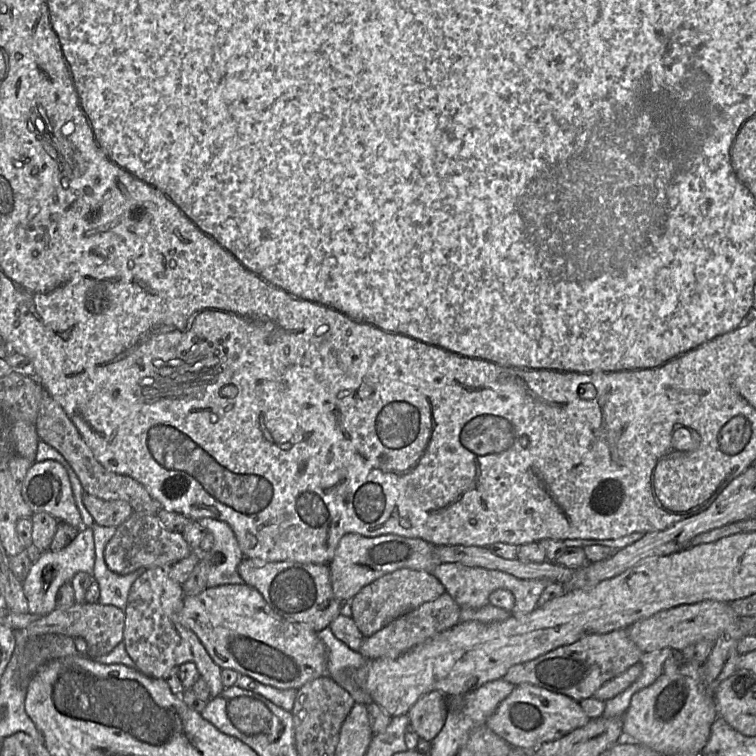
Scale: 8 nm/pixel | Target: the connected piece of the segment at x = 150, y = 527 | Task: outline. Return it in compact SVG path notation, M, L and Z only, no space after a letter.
M134 511L124 523L117 527L116 533L106 545L104 556L111 571L126 575L137 570L172 566L191 552L192 549L183 534L166 529L156 515Z

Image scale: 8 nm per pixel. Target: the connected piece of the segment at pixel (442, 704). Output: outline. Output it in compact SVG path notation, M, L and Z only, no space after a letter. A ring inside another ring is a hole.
M431 691L421 696L410 708L407 716L413 730L424 740L431 741L443 728L448 711L448 696Z

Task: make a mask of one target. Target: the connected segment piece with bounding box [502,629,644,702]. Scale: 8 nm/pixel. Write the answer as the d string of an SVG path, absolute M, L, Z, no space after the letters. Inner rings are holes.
M625 629L606 634L588 634L572 644L560 646L531 661L512 666L502 680L514 685L531 684L580 702L592 697L603 684L639 663L643 654Z

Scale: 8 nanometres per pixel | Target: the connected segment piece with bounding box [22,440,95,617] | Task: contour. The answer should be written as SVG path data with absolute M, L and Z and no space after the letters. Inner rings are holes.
M40 440L38 442L35 458L36 461L57 461L67 470L75 502L84 525L80 528L80 532L76 538L65 548L59 551L52 551L49 549L42 552L38 559L32 562L28 576L22 581L23 592L28 601L29 613L38 617L43 617L50 614L57 607L57 593L62 584L71 582L71 579L78 572L86 572L92 575L95 564L95 544L92 525L95 521L83 504L83 495L85 491L80 480L64 457L53 447Z

